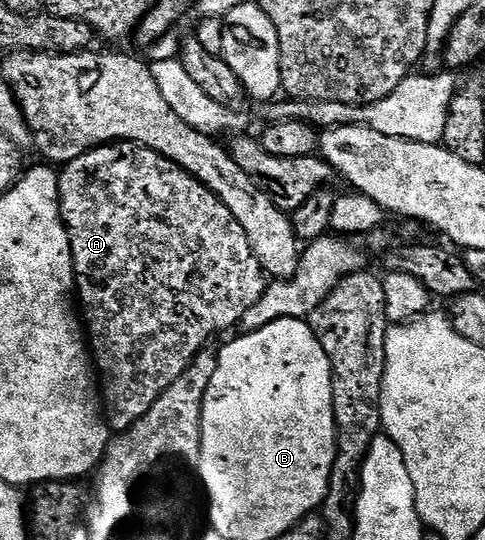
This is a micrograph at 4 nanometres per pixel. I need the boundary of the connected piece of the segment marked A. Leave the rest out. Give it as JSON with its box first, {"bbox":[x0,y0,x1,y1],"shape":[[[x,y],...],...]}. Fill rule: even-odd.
{"bbox":[59,141,266,432],"shape":[[[117,141],[106,143],[102,147],[95,147],[82,157],[63,164],[59,172],[60,177],[60,216],[64,219],[64,227],[68,231],[68,244],[72,250],[72,269],[76,272],[75,294],[78,296],[79,306],[82,308],[82,319],[86,324],[86,335],[90,340],[90,354],[94,360],[95,370],[98,372],[98,386],[102,392],[102,406],[109,428],[113,432],[125,431],[134,421],[138,421],[186,373],[192,364],[192,358],[205,350],[219,331],[227,327],[236,327],[240,318],[262,297],[266,286],[266,276],[260,267],[258,257],[250,249],[250,241],[246,241],[246,233],[242,225],[232,220],[230,209],[218,201],[210,189],[206,189],[190,173],[186,173],[178,165],[174,165],[166,157],[154,153],[154,149],[142,146],[141,143],[126,143]]]}

